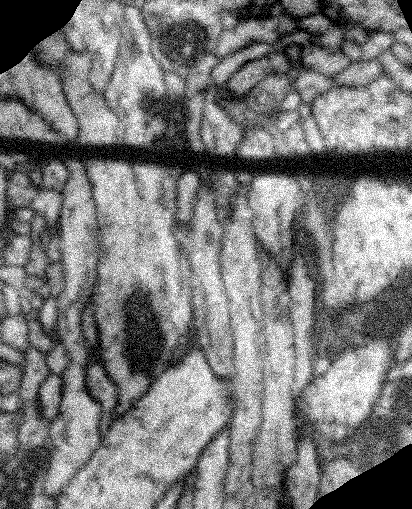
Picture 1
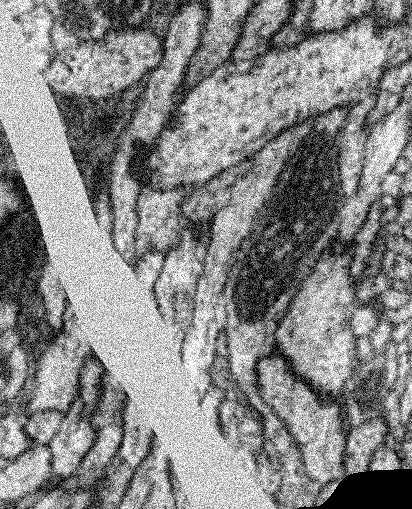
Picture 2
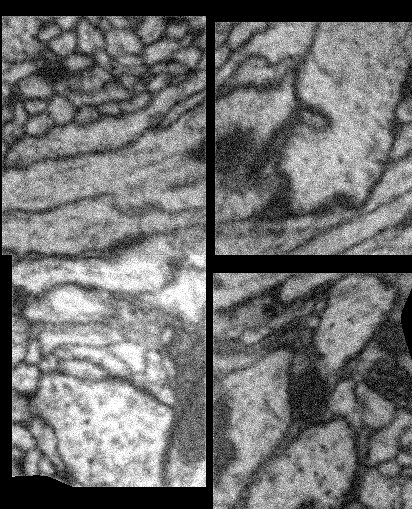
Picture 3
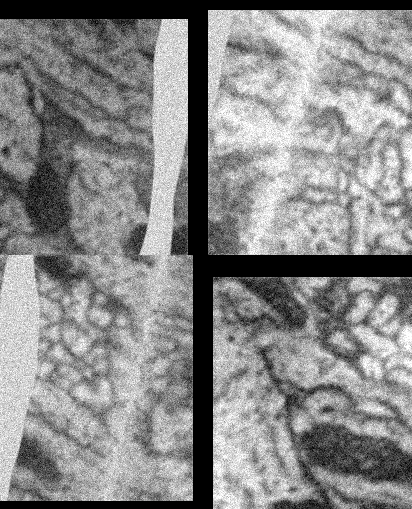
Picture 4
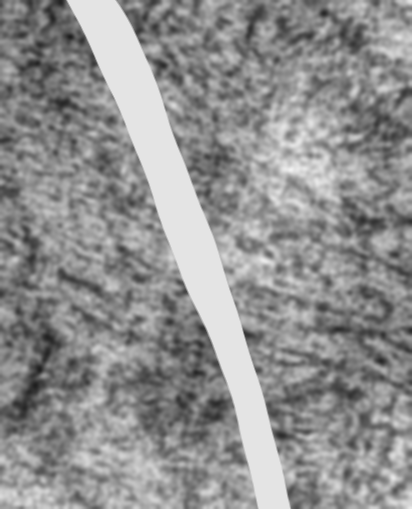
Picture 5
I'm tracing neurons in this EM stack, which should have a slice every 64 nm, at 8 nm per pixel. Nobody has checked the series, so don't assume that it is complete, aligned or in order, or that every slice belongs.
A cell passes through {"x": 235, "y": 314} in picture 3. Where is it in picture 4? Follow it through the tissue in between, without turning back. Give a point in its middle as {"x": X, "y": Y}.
{"x": 239, "y": 124}

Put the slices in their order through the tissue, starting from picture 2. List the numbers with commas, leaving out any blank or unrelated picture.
2, 5, 4, 1, 3

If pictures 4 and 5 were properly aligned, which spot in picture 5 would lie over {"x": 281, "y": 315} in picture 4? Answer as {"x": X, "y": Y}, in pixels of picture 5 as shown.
{"x": 52, "y": 44}

